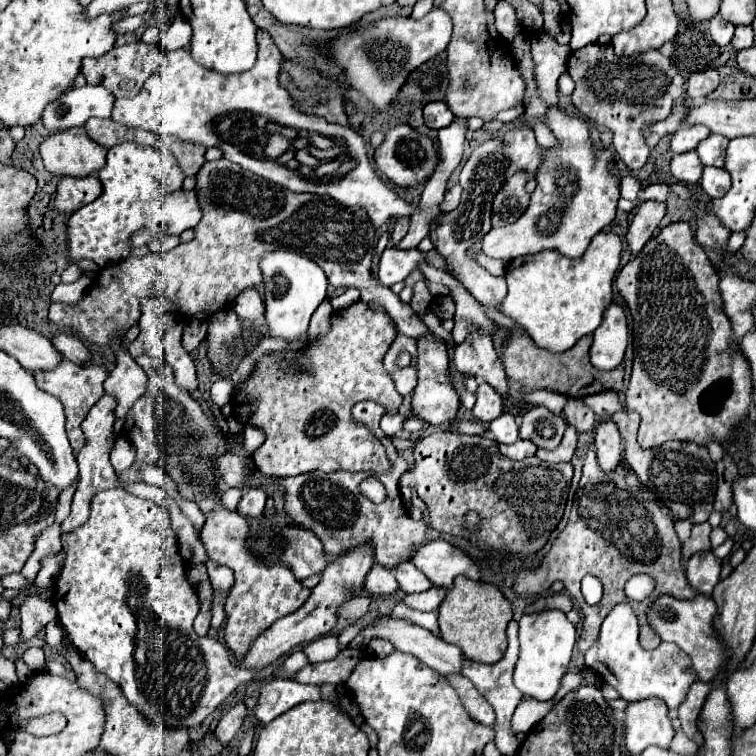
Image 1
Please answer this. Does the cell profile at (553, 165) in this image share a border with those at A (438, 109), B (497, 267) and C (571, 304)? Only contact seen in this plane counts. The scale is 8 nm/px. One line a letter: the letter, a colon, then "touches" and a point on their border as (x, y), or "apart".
A: apart
B: touches (494, 257)
C: touches (558, 251)

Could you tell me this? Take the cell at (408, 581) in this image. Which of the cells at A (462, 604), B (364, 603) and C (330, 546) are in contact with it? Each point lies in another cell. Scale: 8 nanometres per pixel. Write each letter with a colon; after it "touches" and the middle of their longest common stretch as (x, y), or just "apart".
A: apart
B: apart
C: touches (402, 562)

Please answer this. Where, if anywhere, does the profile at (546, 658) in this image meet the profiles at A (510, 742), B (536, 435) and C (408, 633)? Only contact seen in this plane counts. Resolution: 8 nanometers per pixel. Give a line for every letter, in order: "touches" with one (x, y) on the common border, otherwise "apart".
A: touches (516, 661)
B: apart
C: apart

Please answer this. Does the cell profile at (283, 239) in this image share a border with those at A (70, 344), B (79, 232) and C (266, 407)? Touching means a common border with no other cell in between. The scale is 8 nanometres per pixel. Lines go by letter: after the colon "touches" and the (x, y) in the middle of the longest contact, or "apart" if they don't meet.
A: touches (79, 338)
B: touches (115, 262)
C: touches (384, 310)

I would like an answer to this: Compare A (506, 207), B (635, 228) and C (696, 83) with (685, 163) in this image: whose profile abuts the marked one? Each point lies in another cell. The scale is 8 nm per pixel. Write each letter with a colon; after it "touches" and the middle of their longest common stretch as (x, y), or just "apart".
A: apart
B: apart
C: apart

